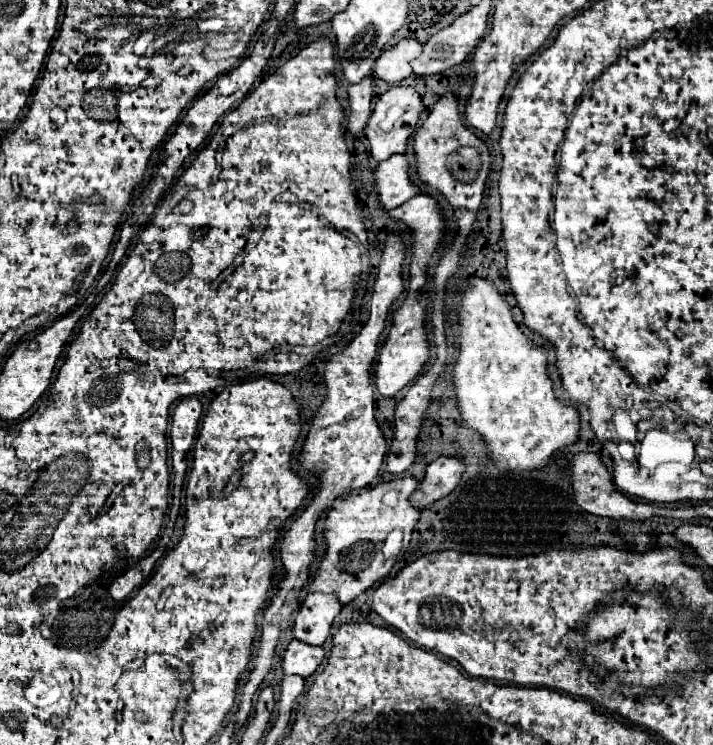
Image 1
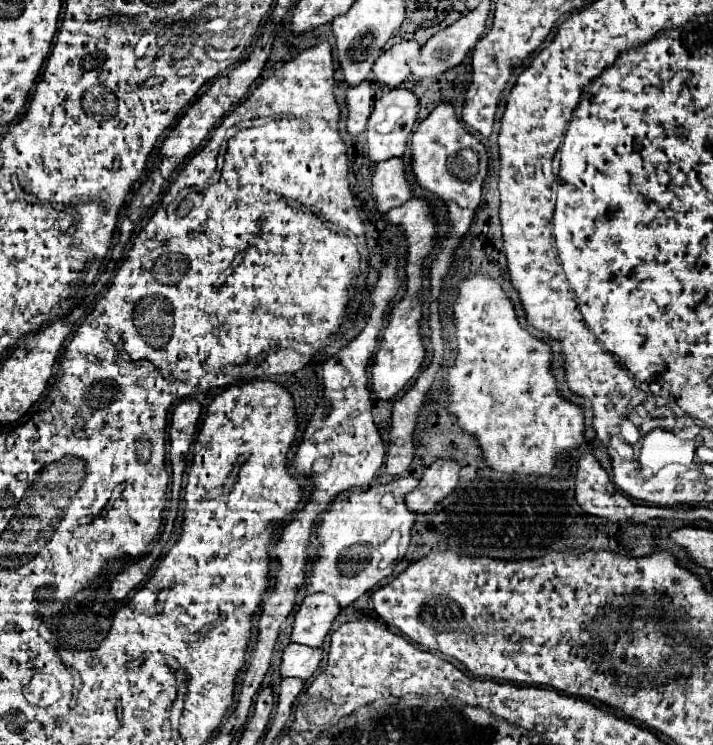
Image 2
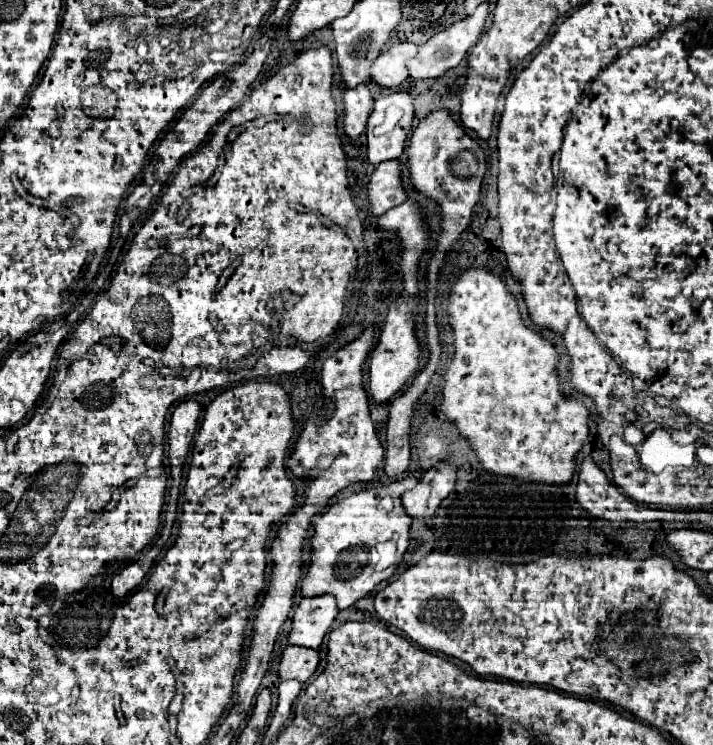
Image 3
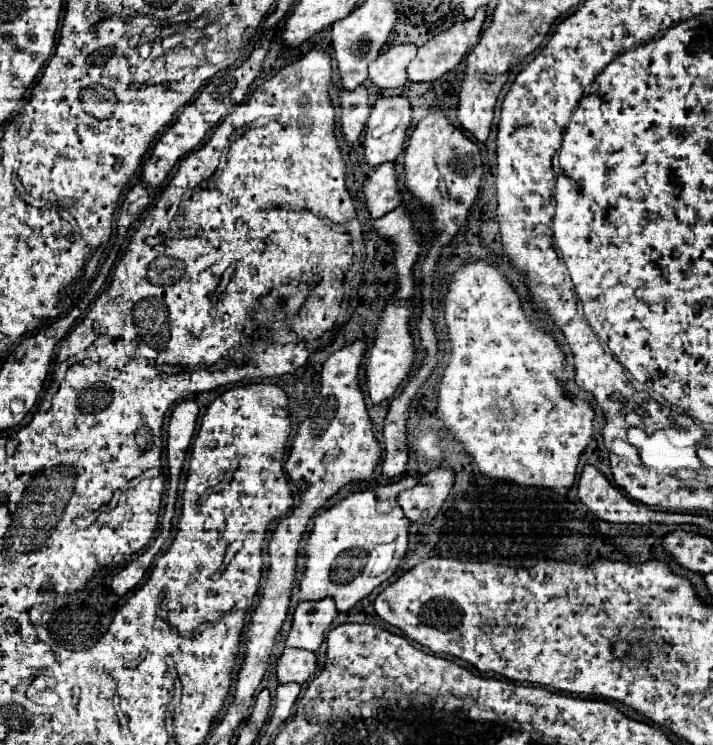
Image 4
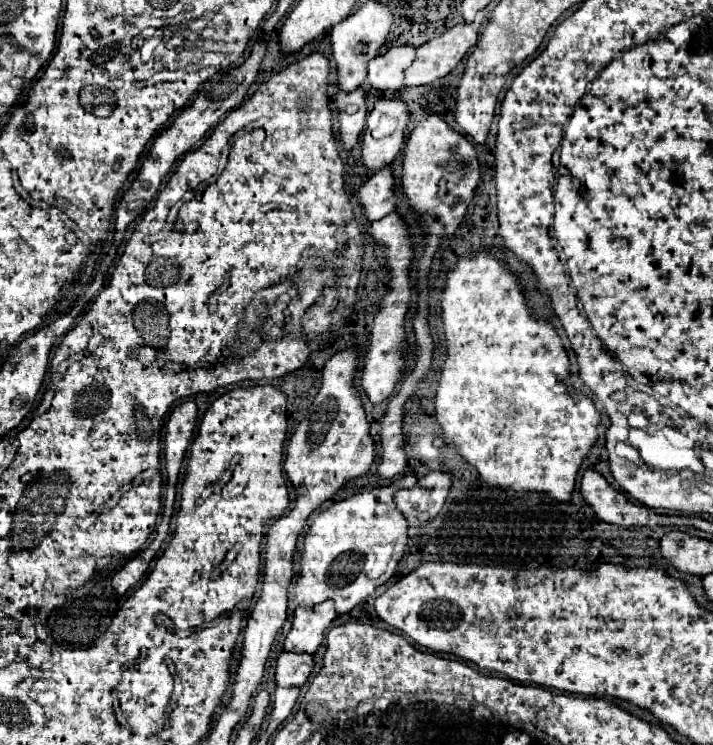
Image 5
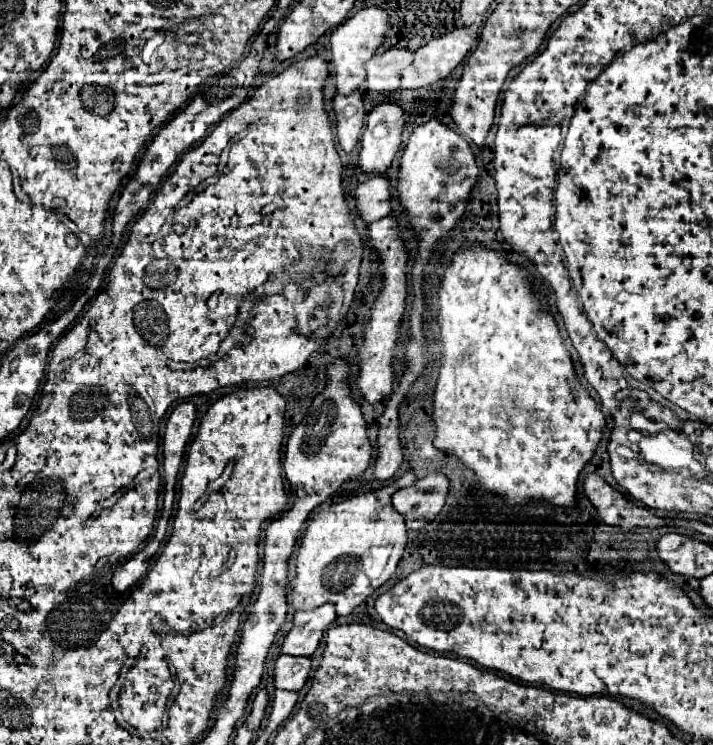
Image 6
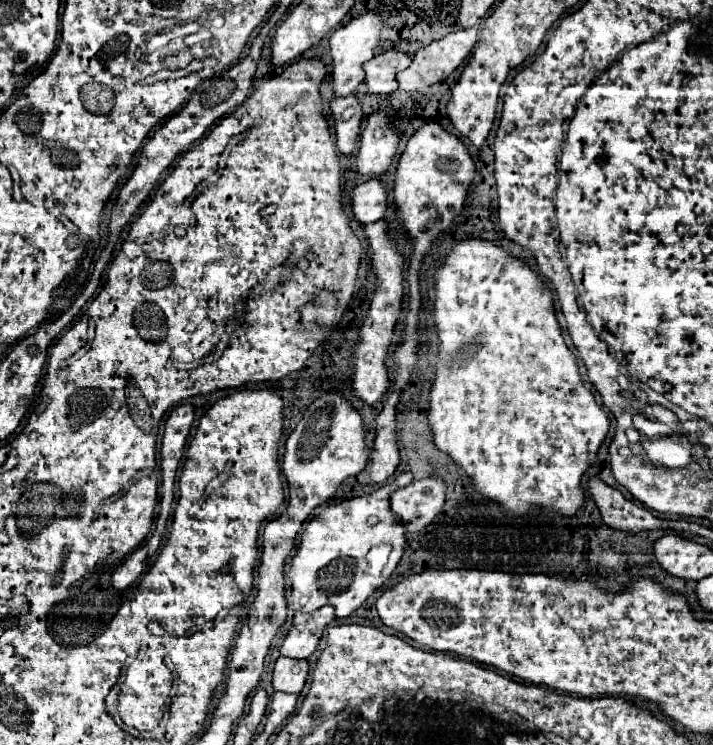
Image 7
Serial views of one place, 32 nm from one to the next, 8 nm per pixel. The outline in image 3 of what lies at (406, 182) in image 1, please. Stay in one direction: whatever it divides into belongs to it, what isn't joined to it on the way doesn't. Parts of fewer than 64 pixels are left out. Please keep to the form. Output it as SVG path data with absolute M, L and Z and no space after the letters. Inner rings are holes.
M388 160L376 166L376 170L370 176L368 196L372 202L372 212L376 216L382 216L390 208L400 206L408 200L398 160Z

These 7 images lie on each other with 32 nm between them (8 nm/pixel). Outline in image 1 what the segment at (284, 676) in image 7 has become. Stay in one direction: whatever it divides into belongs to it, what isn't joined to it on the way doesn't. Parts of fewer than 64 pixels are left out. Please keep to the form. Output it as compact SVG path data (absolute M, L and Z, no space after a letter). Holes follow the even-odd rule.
M292 640L284 652L282 668L284 674L298 674L308 678L320 666L322 658L324 658L322 646L312 646L302 640Z

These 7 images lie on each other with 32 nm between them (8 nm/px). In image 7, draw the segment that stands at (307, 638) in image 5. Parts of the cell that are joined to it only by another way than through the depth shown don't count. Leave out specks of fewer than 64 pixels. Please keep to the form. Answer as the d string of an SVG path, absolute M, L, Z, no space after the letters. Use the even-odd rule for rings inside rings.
M322 606L316 612L294 614L294 626L280 646L280 654L288 658L308 658L322 638L324 628L334 620L334 608Z

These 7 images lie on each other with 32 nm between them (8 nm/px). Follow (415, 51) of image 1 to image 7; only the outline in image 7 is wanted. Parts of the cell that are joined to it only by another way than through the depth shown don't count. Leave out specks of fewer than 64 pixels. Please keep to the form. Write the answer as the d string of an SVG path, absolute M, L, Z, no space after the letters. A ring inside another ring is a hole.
M382 52L364 64L366 86L370 94L392 94L398 90L396 74L408 68L412 58L404 52Z

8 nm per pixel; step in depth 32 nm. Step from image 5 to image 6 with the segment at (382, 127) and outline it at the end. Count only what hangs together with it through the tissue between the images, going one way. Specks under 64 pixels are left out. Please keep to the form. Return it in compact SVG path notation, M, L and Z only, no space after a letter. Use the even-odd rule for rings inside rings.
M382 102L368 114L360 148L360 168L364 172L386 172L402 146L404 126L406 112L396 102Z

